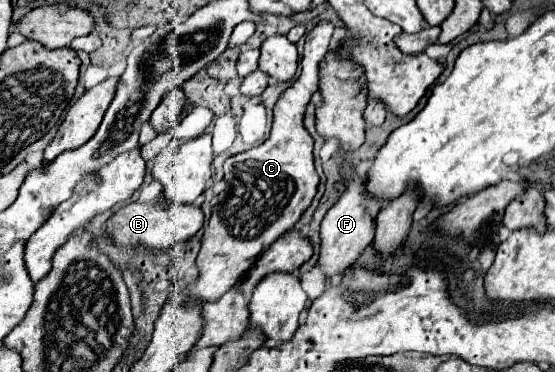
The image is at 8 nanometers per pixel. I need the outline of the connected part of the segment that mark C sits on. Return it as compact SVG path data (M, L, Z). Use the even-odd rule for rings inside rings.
M319 20L305 36L305 50L301 60L301 76L293 82L275 104L275 120L269 140L263 144L235 154L225 160L227 188L217 196L209 224L203 232L201 252L197 256L199 278L187 294L189 306L215 302L229 288L233 288L257 262L257 258L309 208L319 176L313 168L313 138L303 128L303 112L311 94L319 88L319 64L331 48L333 22Z

